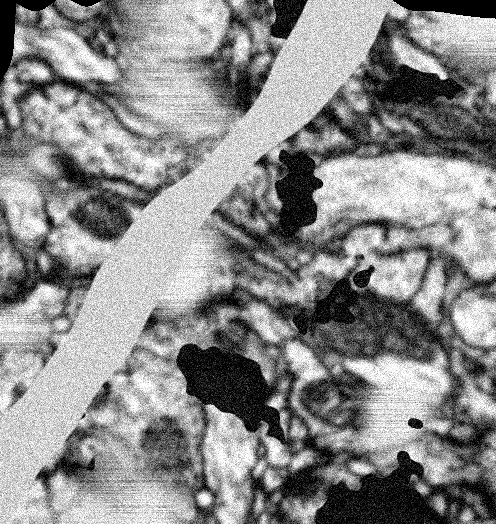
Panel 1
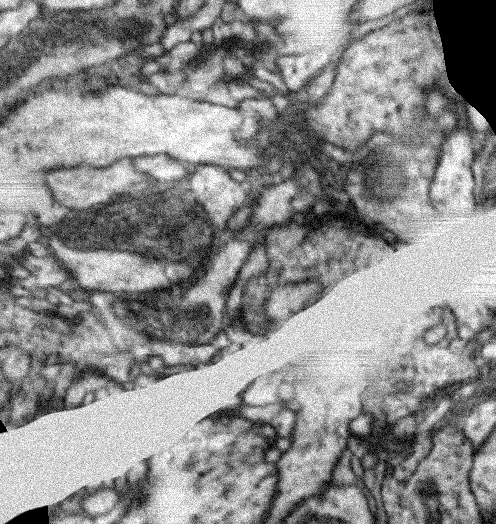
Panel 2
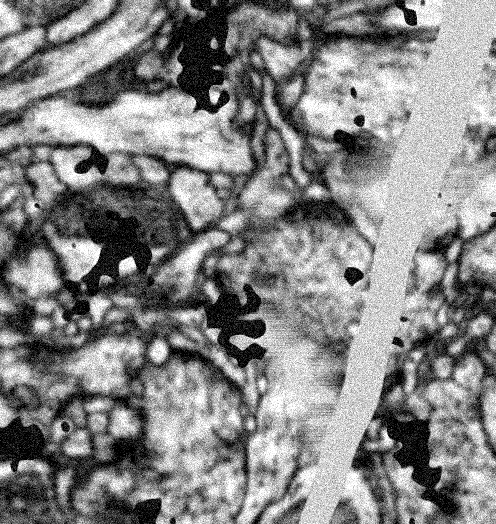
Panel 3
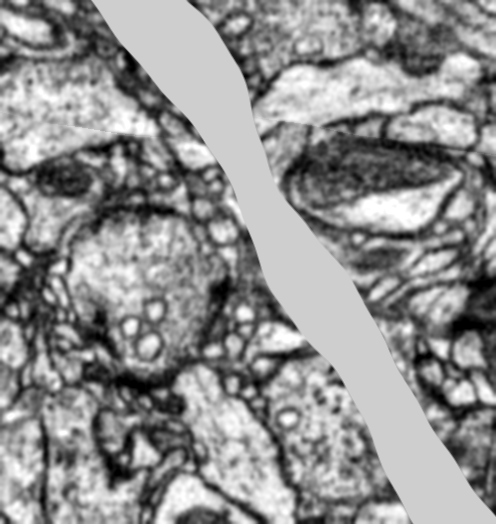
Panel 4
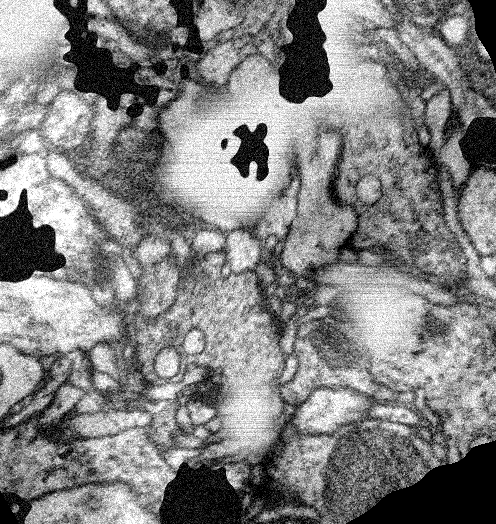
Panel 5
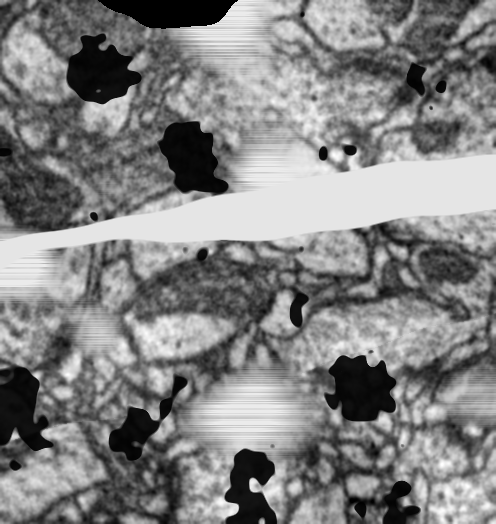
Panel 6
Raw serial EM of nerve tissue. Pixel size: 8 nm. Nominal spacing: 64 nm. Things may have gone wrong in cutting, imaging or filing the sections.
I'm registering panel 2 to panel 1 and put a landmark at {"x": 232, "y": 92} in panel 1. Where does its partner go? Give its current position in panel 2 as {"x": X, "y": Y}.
{"x": 234, "y": 64}

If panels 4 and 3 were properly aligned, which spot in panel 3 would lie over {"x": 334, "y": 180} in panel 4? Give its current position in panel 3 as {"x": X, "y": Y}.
{"x": 154, "y": 221}

